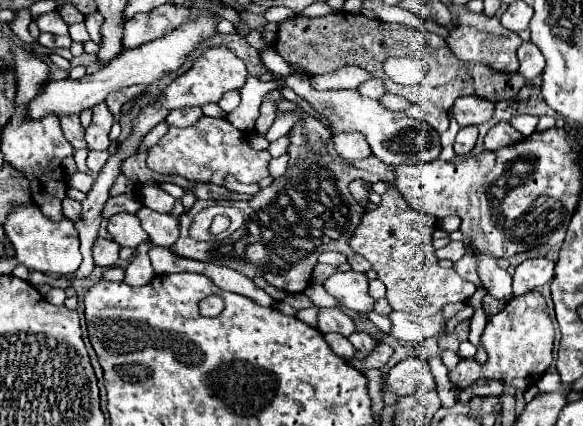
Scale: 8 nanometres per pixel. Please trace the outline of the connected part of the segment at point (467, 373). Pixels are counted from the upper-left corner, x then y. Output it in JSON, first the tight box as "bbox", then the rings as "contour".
{"bbox":[449,291,553,391],"contour":[[[537,291],[513,297],[505,309],[489,317],[485,331],[481,335],[481,345],[487,353],[487,361],[479,363],[477,359],[459,361],[457,369],[449,373],[449,379],[459,389],[469,387],[477,379],[499,379],[515,391],[525,391],[533,387],[541,375],[551,365],[553,353],[553,323],[547,313],[545,299]]]}

